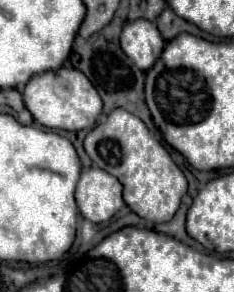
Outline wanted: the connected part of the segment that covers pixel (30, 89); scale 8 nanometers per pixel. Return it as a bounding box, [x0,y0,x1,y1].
[23,67,103,131]

